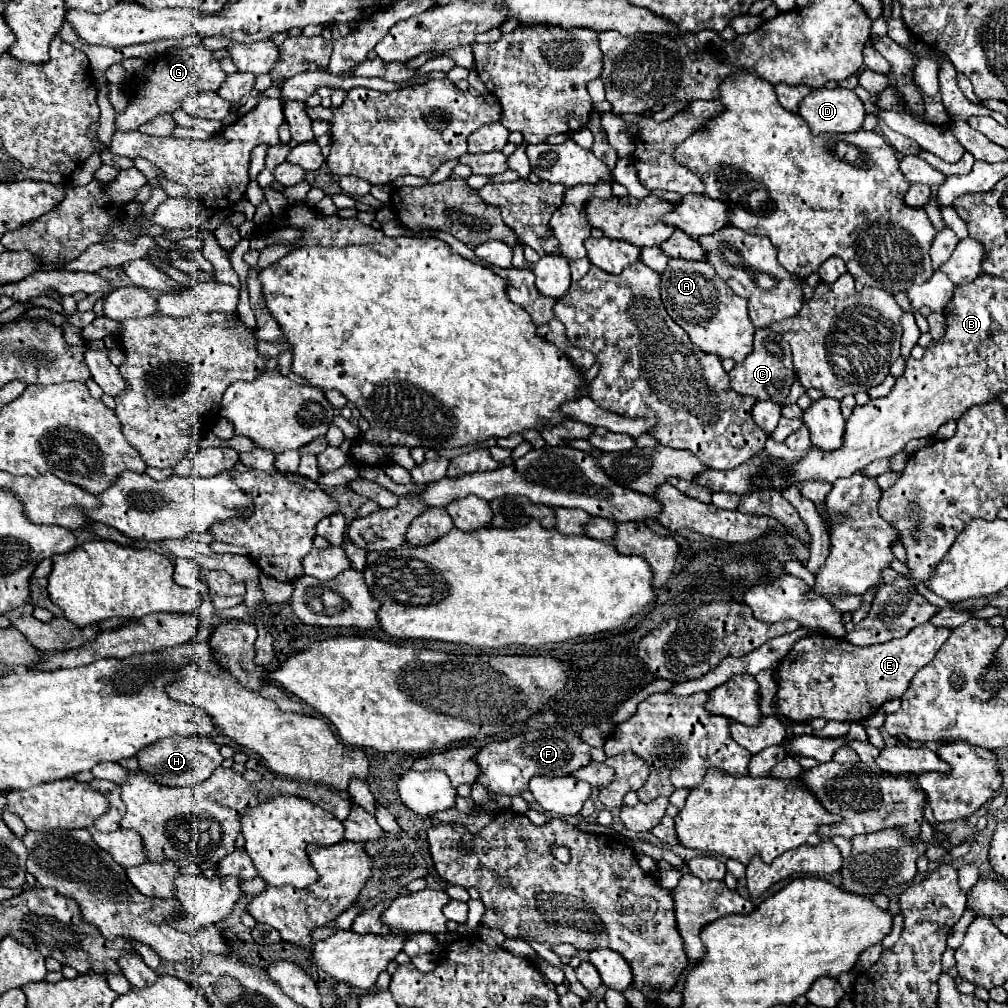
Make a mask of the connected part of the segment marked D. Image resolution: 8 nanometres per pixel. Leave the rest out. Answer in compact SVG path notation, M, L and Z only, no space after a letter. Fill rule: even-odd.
M836 87L832 91L830 89L812 89L812 93L802 99L798 113L806 119L812 133L854 133L854 131L862 129L864 117L866 117L862 99L854 91L842 89L842 87Z

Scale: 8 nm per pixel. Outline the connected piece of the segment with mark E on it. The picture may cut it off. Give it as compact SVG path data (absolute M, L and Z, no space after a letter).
M930 623L914 627L906 637L900 637L896 641L878 643L878 645L852 645L846 639L828 637L828 635L806 635L798 639L786 657L780 659L778 667L774 669L774 677L778 683L776 693L776 707L784 717L790 721L810 721L814 717L824 717L826 721L864 721L870 715L874 715L884 701L902 697L908 689L910 679L914 673L932 661L940 645L948 639L950 629L946 627L934 627Z

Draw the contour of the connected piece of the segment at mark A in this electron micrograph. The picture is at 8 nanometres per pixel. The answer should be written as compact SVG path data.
M672 259L668 263L668 271L662 275L662 301L670 317L686 329L690 341L704 353L718 355L720 359L734 359L736 363L742 363L746 355L752 351L752 335L754 325L748 319L748 299L736 297L720 277L716 277L714 269L706 261L684 261L684 259Z

